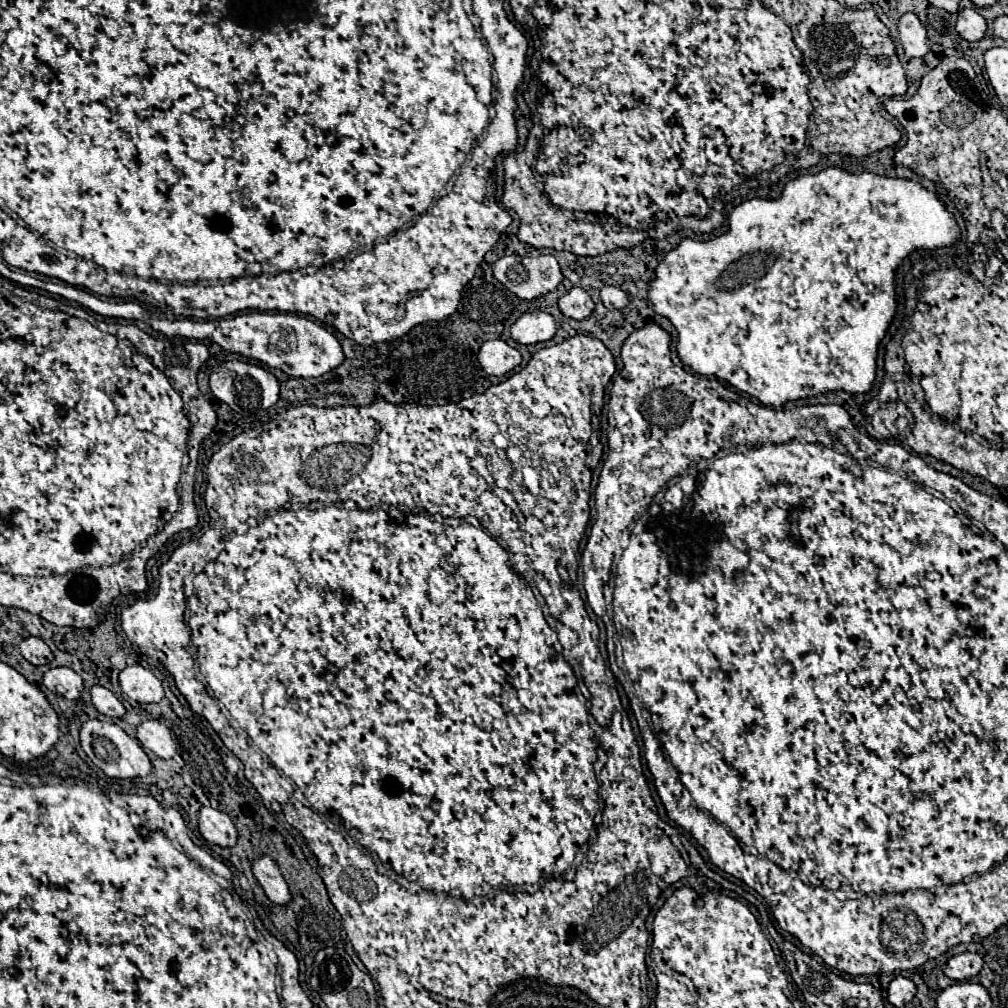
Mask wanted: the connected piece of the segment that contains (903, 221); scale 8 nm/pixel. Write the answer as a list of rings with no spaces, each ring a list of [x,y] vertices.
[[[826,166],[818,174],[802,174],[790,180],[776,200],[754,198],[738,204],[730,212],[728,230],[724,234],[706,242],[684,238],[672,252],[664,256],[664,260],[654,270],[648,298],[650,298],[652,310],[668,318],[676,326],[676,332],[678,332],[676,352],[682,364],[690,366],[694,372],[702,376],[716,376],[718,380],[728,382],[736,390],[742,390],[758,398],[764,406],[782,408],[786,402],[810,398],[812,394],[818,396],[818,394],[840,392],[840,390],[848,394],[868,394],[876,380],[878,344],[886,336],[898,308],[896,288],[894,288],[896,270],[900,268],[902,260],[916,250],[936,250],[944,246],[954,246],[958,242],[960,242],[960,226],[954,214],[946,210],[946,202],[938,196],[936,190],[924,188],[918,180],[890,178],[890,176],[880,176],[872,172],[850,174],[844,168]]]

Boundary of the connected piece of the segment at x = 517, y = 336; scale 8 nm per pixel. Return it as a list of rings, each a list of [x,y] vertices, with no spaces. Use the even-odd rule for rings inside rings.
[[[526,312],[512,324],[510,334],[518,344],[544,342],[556,334],[556,322],[548,312]]]

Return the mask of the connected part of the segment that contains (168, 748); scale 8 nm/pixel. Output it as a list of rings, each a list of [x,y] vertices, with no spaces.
[[[144,720],[138,726],[136,738],[148,750],[152,750],[158,758],[172,758],[176,754],[176,742],[170,736],[170,730],[158,720]]]

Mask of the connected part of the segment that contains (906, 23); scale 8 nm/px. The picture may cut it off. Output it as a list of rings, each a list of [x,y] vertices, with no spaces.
[[[912,12],[904,14],[900,18],[898,32],[900,32],[900,40],[902,40],[902,46],[904,46],[904,52],[908,58],[922,58],[930,52],[928,32],[916,14],[912,14]]]

